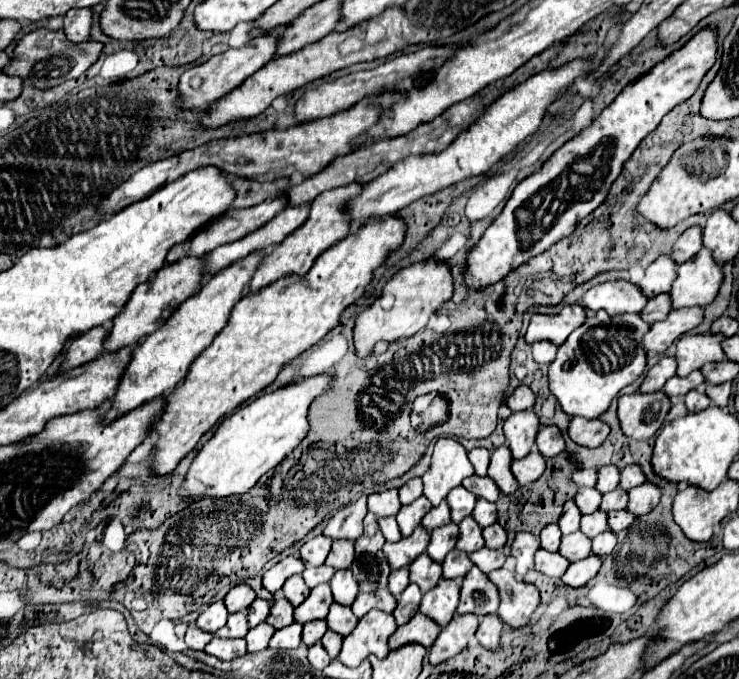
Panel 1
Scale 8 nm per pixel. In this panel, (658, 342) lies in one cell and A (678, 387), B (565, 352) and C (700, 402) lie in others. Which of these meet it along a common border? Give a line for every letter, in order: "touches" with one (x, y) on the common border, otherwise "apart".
A: apart
B: touches (642, 338)
C: apart

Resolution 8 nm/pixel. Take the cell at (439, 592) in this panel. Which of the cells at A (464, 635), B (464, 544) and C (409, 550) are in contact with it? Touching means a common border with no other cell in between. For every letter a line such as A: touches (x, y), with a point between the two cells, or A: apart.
A: touches (448, 622)
B: apart
C: apart

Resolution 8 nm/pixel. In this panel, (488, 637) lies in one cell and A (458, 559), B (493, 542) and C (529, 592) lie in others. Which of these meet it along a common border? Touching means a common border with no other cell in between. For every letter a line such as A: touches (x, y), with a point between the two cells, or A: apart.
A: apart
B: apart
C: touches (499, 619)

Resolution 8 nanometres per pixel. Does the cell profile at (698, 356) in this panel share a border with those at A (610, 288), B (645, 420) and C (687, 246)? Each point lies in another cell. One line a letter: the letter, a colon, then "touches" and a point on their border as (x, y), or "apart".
A: apart
B: apart
C: apart

